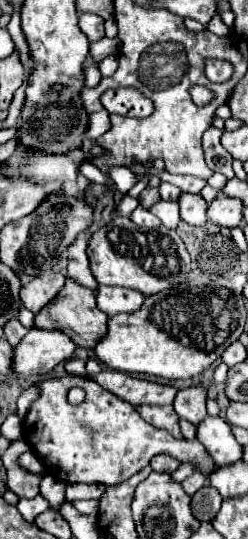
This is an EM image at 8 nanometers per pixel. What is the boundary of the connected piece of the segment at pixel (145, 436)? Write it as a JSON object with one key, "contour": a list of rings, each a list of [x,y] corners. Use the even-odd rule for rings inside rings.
{"contour":[[[70,374],[64,378],[48,376],[34,386],[40,388],[40,396],[32,402],[30,412],[24,418],[24,440],[40,456],[48,472],[62,482],[90,480],[90,484],[118,484],[148,466],[156,454],[168,454],[180,464],[190,462],[206,478],[216,470],[216,464],[198,440],[188,442],[174,438],[166,434],[166,430],[146,424],[134,406],[122,402],[108,390],[102,390],[92,378]],[[74,386],[80,386],[86,392],[86,400],[80,406],[72,406],[66,398],[68,390]]]}

